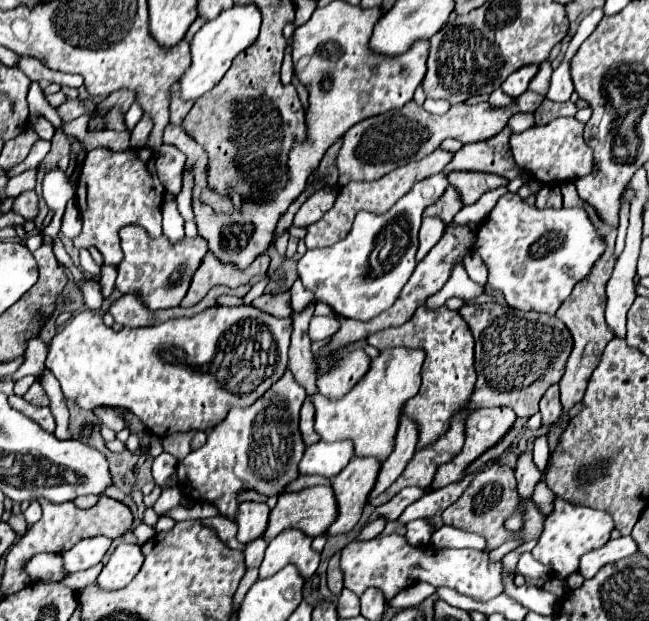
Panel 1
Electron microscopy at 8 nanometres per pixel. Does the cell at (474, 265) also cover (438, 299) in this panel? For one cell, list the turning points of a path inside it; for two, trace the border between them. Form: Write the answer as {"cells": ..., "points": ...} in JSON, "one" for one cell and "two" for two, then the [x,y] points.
{"cells":"two","points":[[462,261],[465,265],[465,270],[467,271],[469,278],[471,278],[473,282],[479,284],[479,286],[486,288]]}

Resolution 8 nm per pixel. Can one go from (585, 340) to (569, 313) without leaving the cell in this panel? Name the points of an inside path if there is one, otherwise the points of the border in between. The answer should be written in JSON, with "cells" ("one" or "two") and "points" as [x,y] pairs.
{"cells":"one","points":[[580,322]]}

